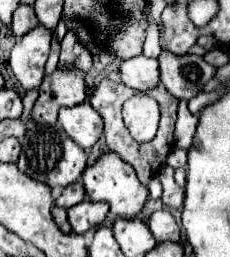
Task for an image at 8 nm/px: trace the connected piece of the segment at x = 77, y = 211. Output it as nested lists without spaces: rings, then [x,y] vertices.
[[[83,200],[81,204],[75,204],[73,208],[67,210],[69,224],[71,224],[73,232],[77,232],[77,234],[83,234],[89,228],[99,226],[105,220],[107,212],[109,212],[109,204],[91,202],[91,200]]]

